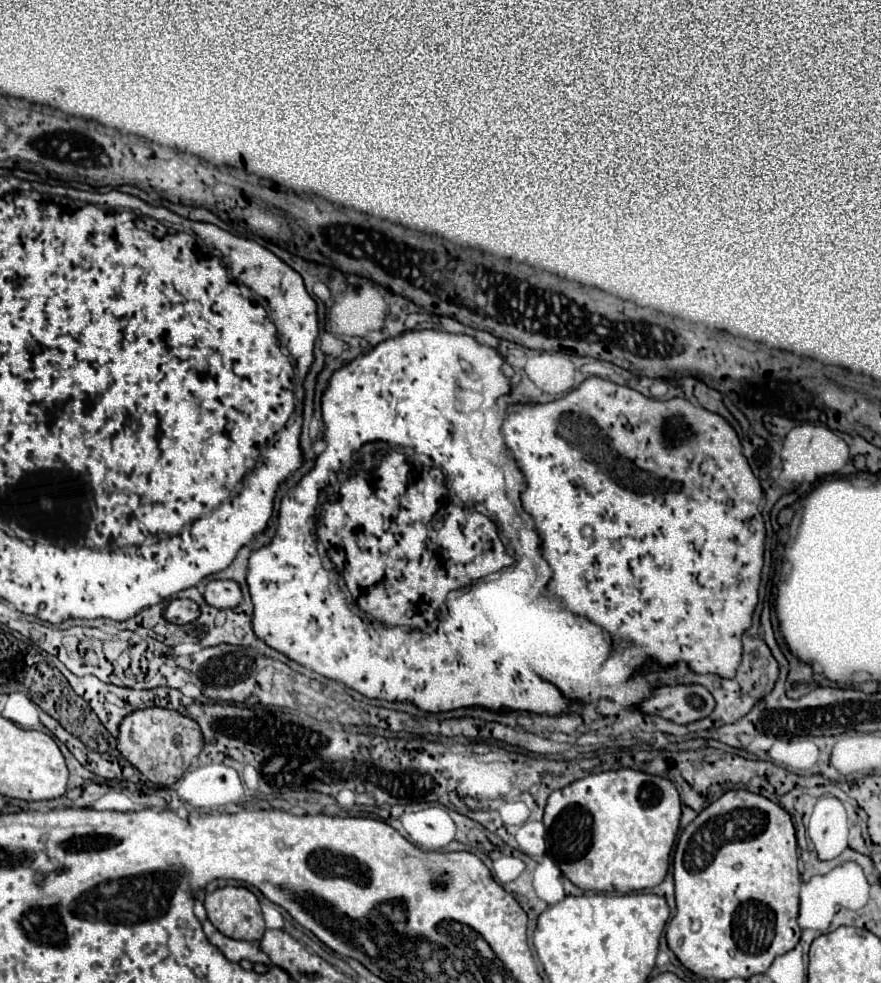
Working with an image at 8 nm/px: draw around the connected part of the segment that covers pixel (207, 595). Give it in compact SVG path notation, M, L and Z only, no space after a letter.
M213 580L205 586L203 598L213 608L235 608L241 602L241 588L233 580Z

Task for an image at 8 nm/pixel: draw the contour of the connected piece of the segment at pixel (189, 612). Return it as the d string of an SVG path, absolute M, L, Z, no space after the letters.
M173 598L163 612L163 618L173 624L189 624L197 616L199 616L197 604L193 600L181 600L181 598Z

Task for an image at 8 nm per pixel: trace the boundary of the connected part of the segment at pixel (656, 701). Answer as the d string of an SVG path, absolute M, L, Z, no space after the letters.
M677 684L657 686L651 696L639 704L639 712L655 714L675 724L689 724L709 716L715 708L715 700L701 684Z

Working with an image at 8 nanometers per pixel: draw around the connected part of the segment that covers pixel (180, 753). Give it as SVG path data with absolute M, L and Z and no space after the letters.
M169 708L135 710L119 724L117 750L127 758L147 780L157 786L173 786L189 768L191 760L203 748L203 734L195 720Z

